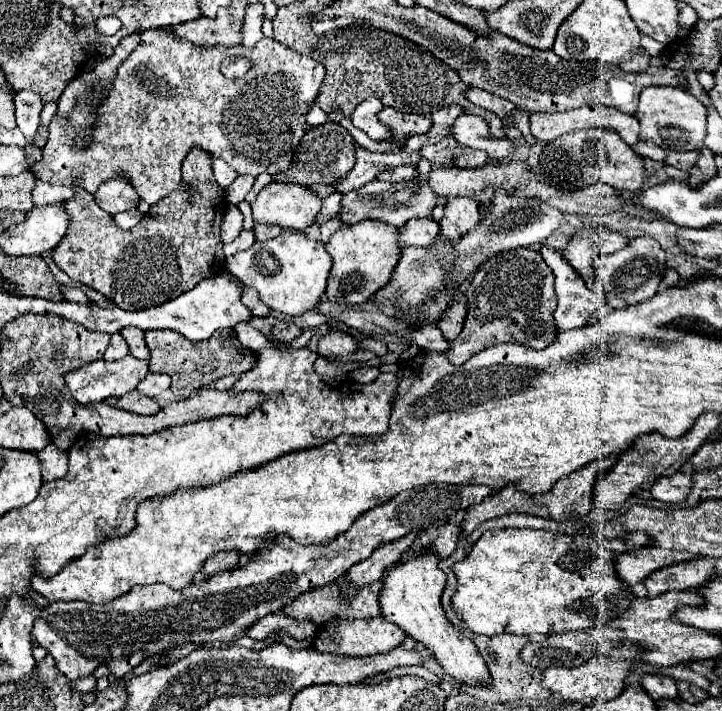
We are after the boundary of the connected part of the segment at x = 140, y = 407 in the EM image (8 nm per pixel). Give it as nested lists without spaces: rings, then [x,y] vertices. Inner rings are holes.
[[[130,391],[128,395],[106,399],[104,403],[108,403],[110,407],[118,407],[118,409],[130,411],[130,413],[138,413],[138,415],[154,415],[154,413],[160,411],[158,403],[152,397],[140,395],[138,391]]]

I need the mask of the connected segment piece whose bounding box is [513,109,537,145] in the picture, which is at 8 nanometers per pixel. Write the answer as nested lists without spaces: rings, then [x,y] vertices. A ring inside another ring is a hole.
[[[516,109],[516,112],[513,113],[513,123],[514,126],[521,131],[528,144],[534,145],[537,142],[537,139],[530,131],[529,117],[530,115],[525,111]]]

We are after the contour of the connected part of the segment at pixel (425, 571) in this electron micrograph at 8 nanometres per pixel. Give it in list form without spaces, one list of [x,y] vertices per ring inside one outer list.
[[[422,549],[412,553],[412,557],[404,563],[390,567],[382,579],[380,589],[380,607],[382,617],[390,623],[404,629],[404,633],[416,641],[420,641],[428,655],[438,661],[446,675],[464,683],[464,685],[488,685],[488,667],[480,659],[476,645],[466,639],[456,627],[448,623],[444,611],[440,607],[440,595],[446,583],[446,575],[438,569],[438,555],[436,551]]]

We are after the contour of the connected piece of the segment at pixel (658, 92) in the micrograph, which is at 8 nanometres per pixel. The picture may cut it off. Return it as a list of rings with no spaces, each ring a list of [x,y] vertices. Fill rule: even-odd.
[[[646,87],[640,93],[636,117],[640,121],[640,141],[652,141],[672,151],[696,151],[706,135],[706,107],[680,87]]]

